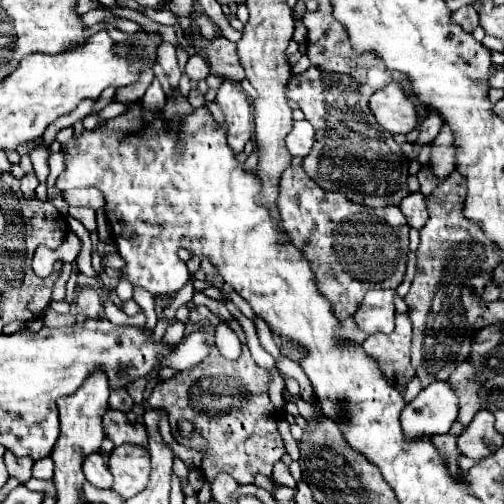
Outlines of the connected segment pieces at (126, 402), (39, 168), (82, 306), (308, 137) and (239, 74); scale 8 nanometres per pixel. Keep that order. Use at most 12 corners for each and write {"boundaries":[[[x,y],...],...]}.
{"boundaries":[[[125,388],[111,390],[109,406],[129,412],[133,400]],[[43,146],[29,152],[33,170],[41,182],[49,174],[49,152]],[[81,288],[75,310],[85,318],[99,318],[103,302],[93,288]],[[307,120],[293,122],[285,141],[293,156],[307,156],[315,136]],[[217,36],[205,48],[213,74],[235,82],[245,70],[235,44]]]}

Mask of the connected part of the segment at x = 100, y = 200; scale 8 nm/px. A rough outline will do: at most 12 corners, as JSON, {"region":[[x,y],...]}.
{"region":[[94,187],[66,190],[69,206],[105,206],[103,194]]}

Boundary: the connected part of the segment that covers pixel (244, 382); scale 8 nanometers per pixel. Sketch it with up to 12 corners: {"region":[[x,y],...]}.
{"region":[[211,342],[199,376],[159,382],[147,404],[193,424],[209,482],[271,476],[285,454],[271,376],[247,348]]}

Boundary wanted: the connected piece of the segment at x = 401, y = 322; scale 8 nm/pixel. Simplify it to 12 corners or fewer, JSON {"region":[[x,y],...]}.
{"region":[[397,314],[387,344],[363,344],[395,386],[415,376],[411,366],[411,320]]}

